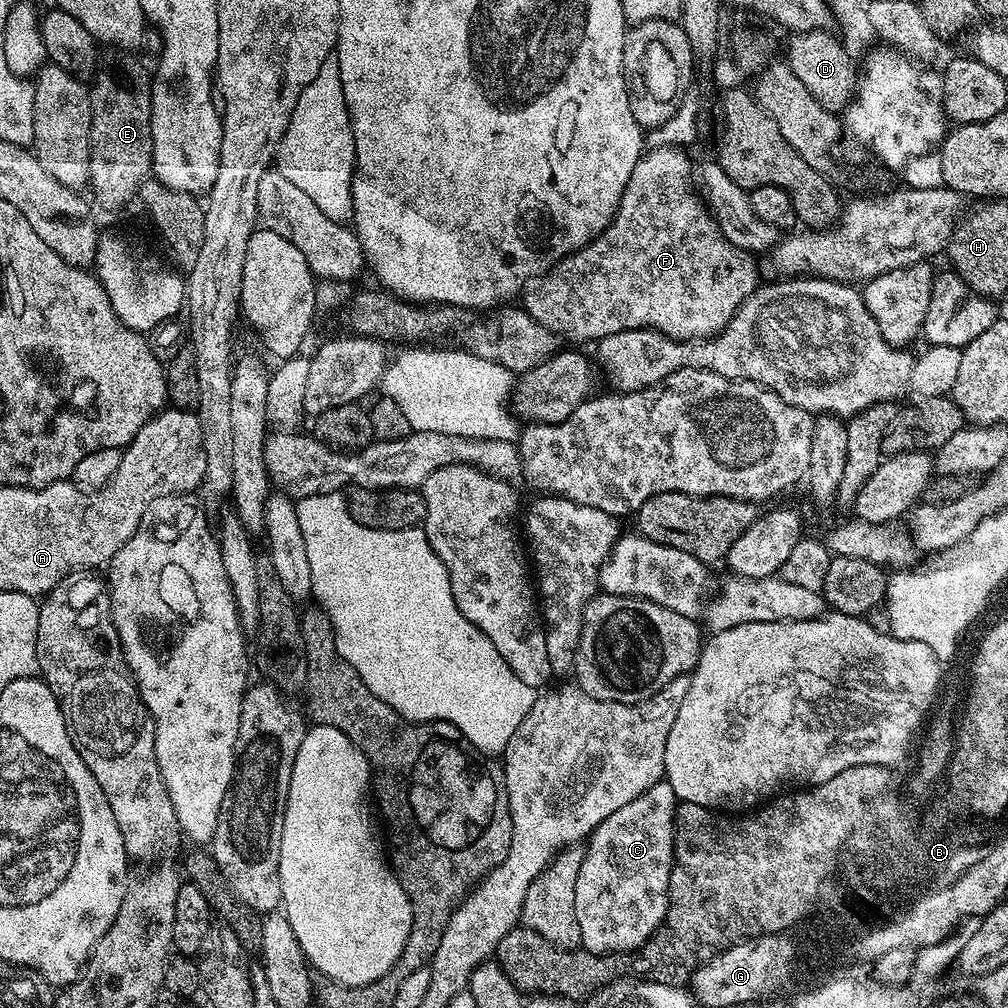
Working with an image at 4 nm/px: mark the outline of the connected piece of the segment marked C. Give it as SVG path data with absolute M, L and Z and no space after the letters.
M667 779L660 780L650 786L650 790L638 794L634 802L626 802L622 810L614 810L614 814L603 820L588 837L574 890L574 918L578 922L583 951L631 954L660 929L660 923L666 918L670 874L676 858L677 803Z

